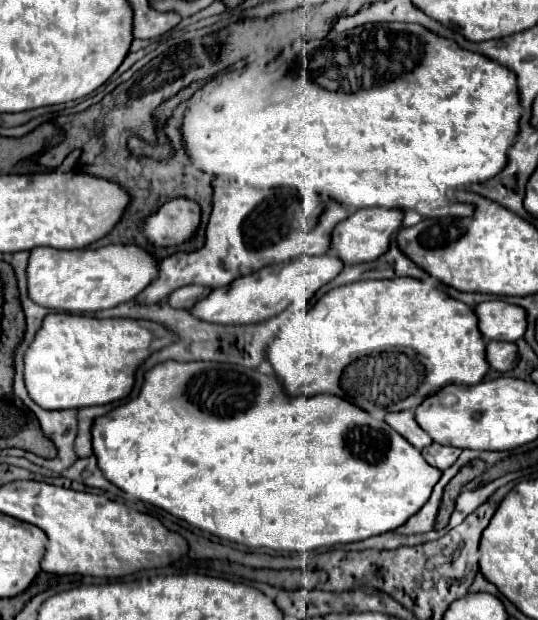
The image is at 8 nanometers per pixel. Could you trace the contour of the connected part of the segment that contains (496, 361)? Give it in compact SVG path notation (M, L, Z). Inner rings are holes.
M491 340L487 344L487 360L491 368L499 372L507 372L517 364L517 346L513 342L497 342Z

